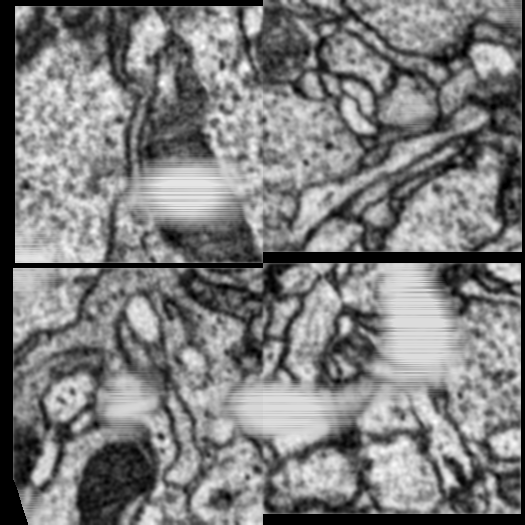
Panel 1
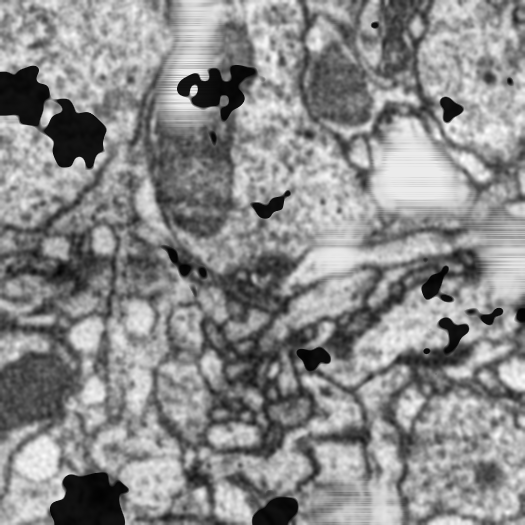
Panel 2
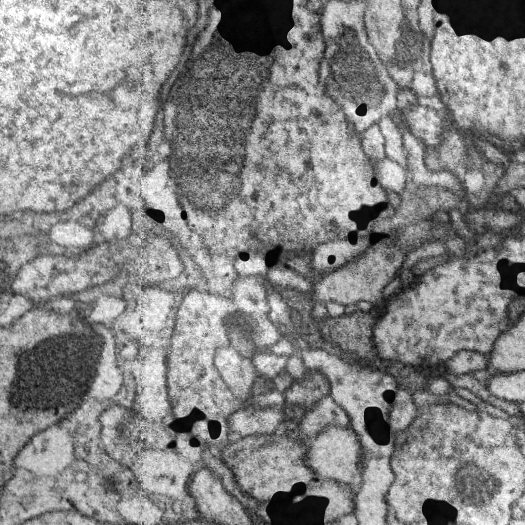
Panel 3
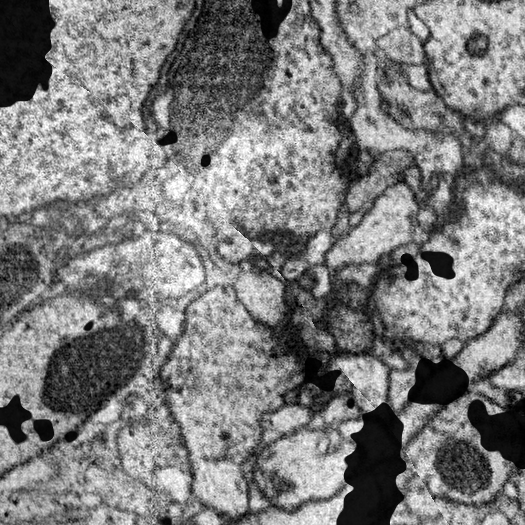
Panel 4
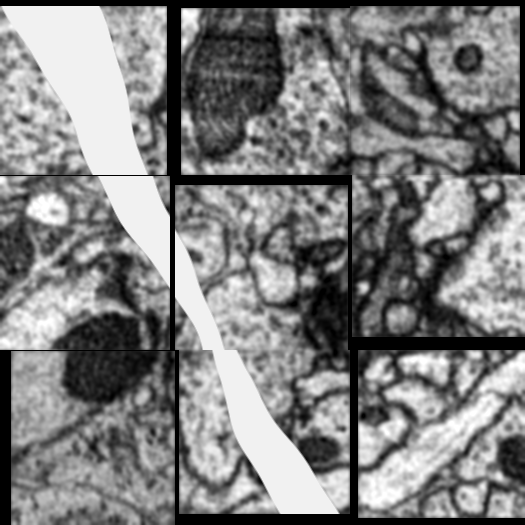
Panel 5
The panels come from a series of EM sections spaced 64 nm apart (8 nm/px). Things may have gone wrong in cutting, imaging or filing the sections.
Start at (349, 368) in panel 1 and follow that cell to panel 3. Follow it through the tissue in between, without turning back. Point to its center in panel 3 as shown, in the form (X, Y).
(295, 368)

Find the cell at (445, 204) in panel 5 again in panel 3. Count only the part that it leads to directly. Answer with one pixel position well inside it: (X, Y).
(363, 280)

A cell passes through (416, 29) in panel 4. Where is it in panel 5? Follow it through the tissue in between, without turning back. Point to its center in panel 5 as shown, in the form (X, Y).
(414, 45)

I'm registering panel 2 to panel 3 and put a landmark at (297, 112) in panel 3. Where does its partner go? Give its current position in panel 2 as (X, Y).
(283, 122)

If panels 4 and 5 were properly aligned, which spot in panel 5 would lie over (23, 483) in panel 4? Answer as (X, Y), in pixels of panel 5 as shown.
(36, 474)

